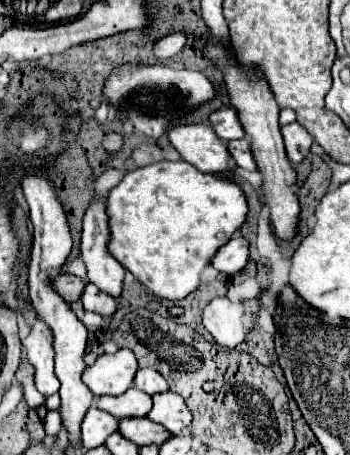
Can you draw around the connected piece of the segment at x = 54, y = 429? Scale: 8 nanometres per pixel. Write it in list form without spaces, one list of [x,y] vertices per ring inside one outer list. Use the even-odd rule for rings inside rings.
[[[48,411],[44,429],[46,429],[46,435],[48,437],[54,437],[54,439],[58,437],[58,431],[62,431],[62,419],[60,419],[60,413],[58,411]]]

